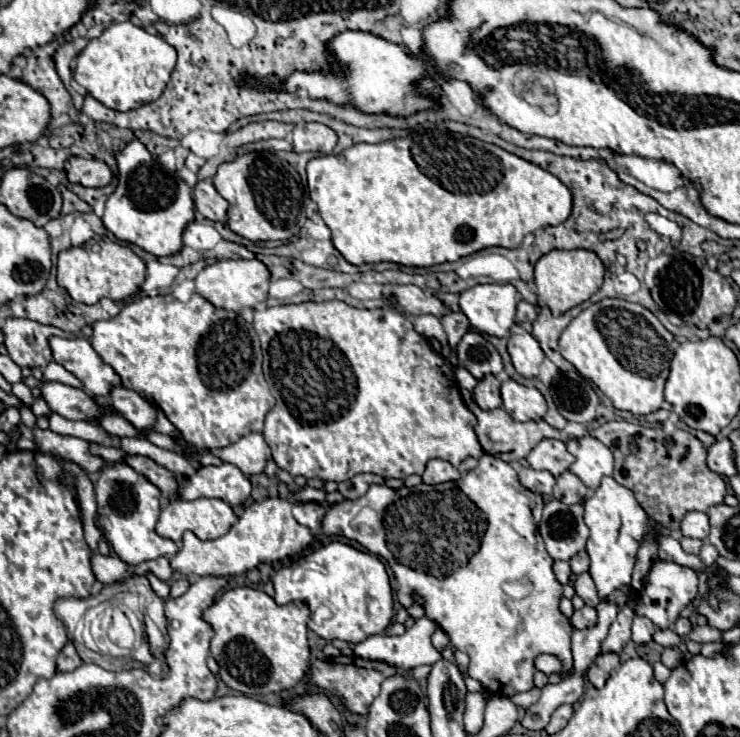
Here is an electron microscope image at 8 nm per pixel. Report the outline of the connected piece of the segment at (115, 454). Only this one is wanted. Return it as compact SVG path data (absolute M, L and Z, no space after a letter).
M92 444L92 454L102 456L108 462L118 462L118 460L126 458L126 452L124 450L120 450L120 448L104 448L100 444Z

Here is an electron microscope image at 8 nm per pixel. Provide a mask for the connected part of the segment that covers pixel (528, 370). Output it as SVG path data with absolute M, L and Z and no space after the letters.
M514 324L510 328L508 354L510 354L510 360L518 374L522 374L524 378L538 376L540 364L544 360L544 352L542 352L538 340L532 334L528 334L520 324Z

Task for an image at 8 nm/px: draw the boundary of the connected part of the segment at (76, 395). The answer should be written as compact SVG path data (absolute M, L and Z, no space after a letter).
M46 382L42 386L42 398L52 412L64 416L66 420L94 422L116 412L112 406L100 406L94 396L86 394L82 388L72 388L60 382Z

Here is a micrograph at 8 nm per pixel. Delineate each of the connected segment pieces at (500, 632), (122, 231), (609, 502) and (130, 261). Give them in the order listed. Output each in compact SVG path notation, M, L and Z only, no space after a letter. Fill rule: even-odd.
M484 454L478 462L478 466L474 470L470 470L464 478L456 480L456 482L444 482L444 484L434 484L434 486L428 486L428 484L418 484L414 488L398 488L398 490L392 490L388 486L370 486L368 492L356 500L342 500L334 506L330 506L322 518L322 534L326 536L346 536L348 540L356 540L358 544L362 544L364 548L368 548L368 552L372 554L378 554L380 558L384 558L392 572L394 572L394 578L398 582L398 588L396 588L396 598L398 602L404 606L404 608L410 608L414 604L414 598L412 598L412 592L416 592L422 600L424 600L424 616L430 618L432 622L436 622L448 636L450 644L460 650L460 652L466 652L470 656L470 672L468 676L482 682L482 686L490 692L490 694L498 694L498 696L514 696L518 692L526 692L530 688L534 687L534 674L536 672L534 666L534 658L540 656L540 654L554 654L562 660L564 664L564 670L562 670L562 676L568 674L568 670L572 668L572 652L570 652L570 636L572 636L572 624L570 620L558 610L558 604L560 604L560 598L562 598L562 584L556 580L554 572L552 572L552 558L548 556L546 548L544 548L544 542L542 542L542 536L538 534L538 522L540 522L540 516L542 516L542 508L544 508L544 502L542 502L542 496L532 492L532 490L526 490L520 482L518 482L518 476L516 476L516 470L508 464L508 462L502 462L500 458L494 458L490 454ZM364 508L372 508L378 518L382 520L382 532L372 532L370 528L364 528L362 524L354 526L352 520L354 516ZM446 566L454 566L452 572L448 572Z
M138 140L116 152L120 170L118 188L110 194L102 224L118 240L140 246L154 256L170 256L182 248L182 232L194 220L192 192L182 178L170 174L158 158L150 156L146 146Z
M602 478L600 488L594 496L584 502L584 522L590 528L590 538L586 552L590 556L590 576L598 588L598 594L604 598L616 588L626 588L630 584L632 568L636 562L636 552L642 544L642 538L648 536L654 526L648 514L642 510L632 490L614 482L614 478Z
M102 240L100 252L78 246L58 254L58 286L62 286L76 302L98 304L100 298L110 298L114 302L126 300L140 290L144 276L146 264L132 252L132 248L112 240Z

